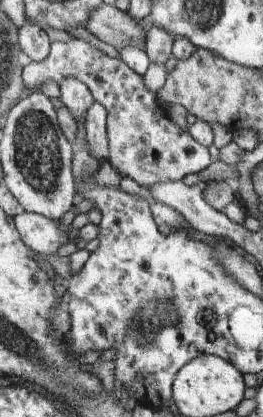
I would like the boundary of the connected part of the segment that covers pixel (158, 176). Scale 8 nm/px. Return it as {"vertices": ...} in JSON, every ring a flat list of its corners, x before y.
{"vertices":[[81,39,50,42,49,56,43,62,30,61,24,68,29,93,40,92,39,88,48,82,59,84,69,76,86,84,94,100,107,109,108,161,121,178,131,178,140,186,150,188,164,182,181,181,187,174,201,172,211,164,207,147,161,114,157,96,147,90,143,75,137,74,121,59,107,56,93,44]]}

